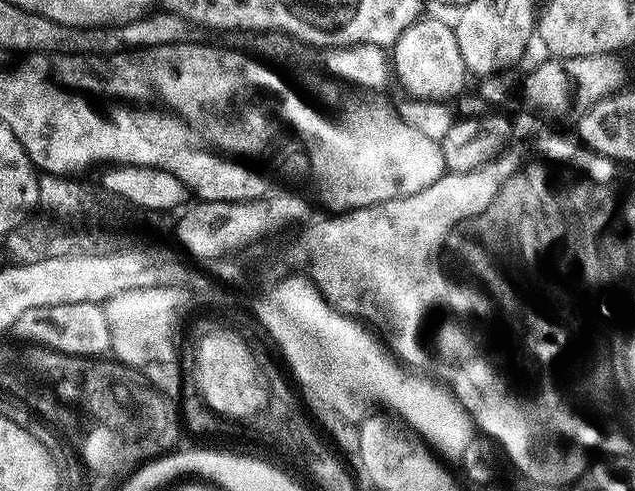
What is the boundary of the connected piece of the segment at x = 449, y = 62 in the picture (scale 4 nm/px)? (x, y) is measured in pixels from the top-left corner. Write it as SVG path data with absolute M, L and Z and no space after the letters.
M420 17L415 23L409 25L393 48L393 75L404 87L408 96L425 100L454 100L454 95L459 95L463 91L463 86L469 80L467 66L461 61L461 48L457 45L454 26L443 19L427 19Z

